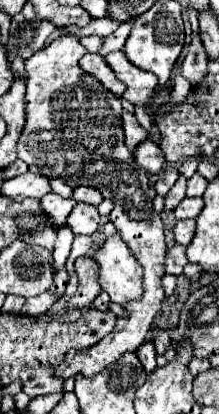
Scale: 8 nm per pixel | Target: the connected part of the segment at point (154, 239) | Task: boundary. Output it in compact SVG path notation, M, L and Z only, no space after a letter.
M64 35L54 39L50 45L46 45L44 49L36 51L28 61L26 61L26 125L24 131L18 139L18 157L28 163L28 165L38 165L40 173L46 177L58 177L64 183L68 183L70 187L78 187L78 185L94 185L98 191L102 191L104 199L112 199L118 205L114 205L114 211L110 213L110 221L116 225L116 229L120 231L120 237L126 241L126 245L132 249L132 253L136 255L136 259L140 261L140 265L144 267L144 295L140 301L130 301L130 305L126 305L126 315L118 319L114 331L110 335L106 335L102 341L98 341L98 345L90 347L90 349L70 349L64 357L64 361L56 367L56 375L62 379L74 377L78 373L92 377L98 371L102 371L104 367L108 367L110 363L118 361L122 357L122 353L126 351L136 351L148 331L150 325L154 321L154 317L158 315L162 301L164 301L164 289L160 283L160 277L164 275L164 255L166 255L166 241L164 241L164 225L160 221L160 217L154 213L152 209L152 201L148 197L148 177L142 173L142 169L138 169L136 161L130 157L130 151L124 145L124 129L122 129L122 99L116 97L114 93L110 93L96 77L84 73L78 65L80 57L86 53L86 47L78 41L78 37L74 35Z

